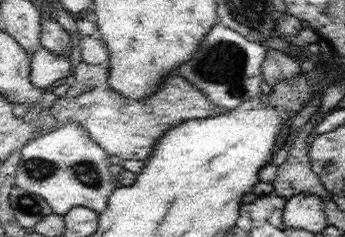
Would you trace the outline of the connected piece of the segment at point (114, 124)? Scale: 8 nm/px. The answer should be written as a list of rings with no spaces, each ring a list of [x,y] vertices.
[[[80,61],[74,68],[73,78],[77,86],[77,96],[71,98],[59,98],[52,104],[51,114],[54,125],[51,131],[57,130],[66,124],[76,122],[82,129],[110,156],[119,156],[124,160],[144,160],[150,157],[156,142],[170,128],[176,127],[189,119],[202,119],[212,117],[213,108],[205,93],[201,89],[191,85],[191,82],[183,76],[173,76],[173,72],[165,78],[165,84],[161,84],[161,90],[155,91],[155,96],[149,96],[145,100],[129,100],[121,94],[117,94],[109,86],[110,67],[107,64],[91,65]]]

